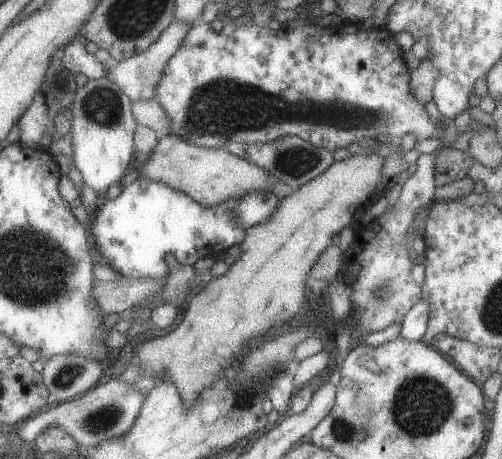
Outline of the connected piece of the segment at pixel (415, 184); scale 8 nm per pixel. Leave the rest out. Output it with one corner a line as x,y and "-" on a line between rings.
435,151
421,154
416,160
417,170
401,182
402,190
396,202
388,206
376,219
353,225
354,241
343,254
340,280
352,288
351,316
357,320
357,329
363,332
381,331
391,324
402,324
409,311
422,299
419,284
411,278
415,259
412,245
413,219
423,208
430,208
436,200

